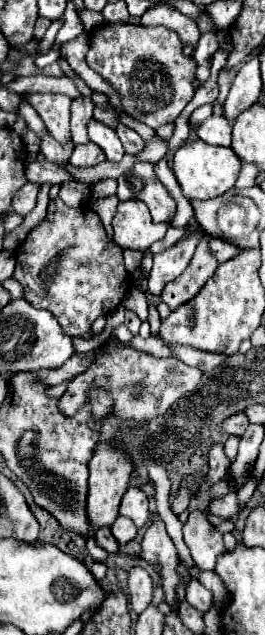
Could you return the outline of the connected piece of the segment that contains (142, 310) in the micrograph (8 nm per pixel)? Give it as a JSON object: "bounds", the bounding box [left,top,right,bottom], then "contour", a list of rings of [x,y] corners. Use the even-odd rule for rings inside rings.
{"bounds":[122,286,148,321],"contour":[[[134,286],[128,290],[122,305],[133,312],[135,312],[141,321],[148,320],[148,302],[146,299],[146,293],[141,291],[138,287]]]}

